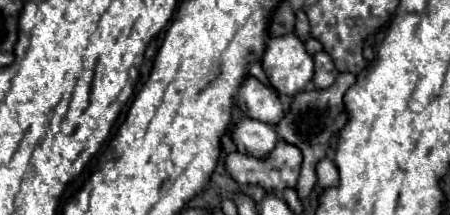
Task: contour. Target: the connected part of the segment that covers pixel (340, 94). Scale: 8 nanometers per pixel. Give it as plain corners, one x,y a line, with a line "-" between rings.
340,73
338,79
334,81
334,85
330,85
328,89
304,89
302,93
296,93
290,99
290,105
284,113
284,117
276,123
276,133
278,137
282,137
286,143
296,145
302,151
302,169
300,169
300,177
298,177
298,197
304,199
310,195
310,191
316,185
316,165
326,157
328,149
330,149
330,139
338,137
336,133
342,131
342,125
348,121
348,113
344,107
344,93
348,91
348,85
354,83
354,75
352,73

